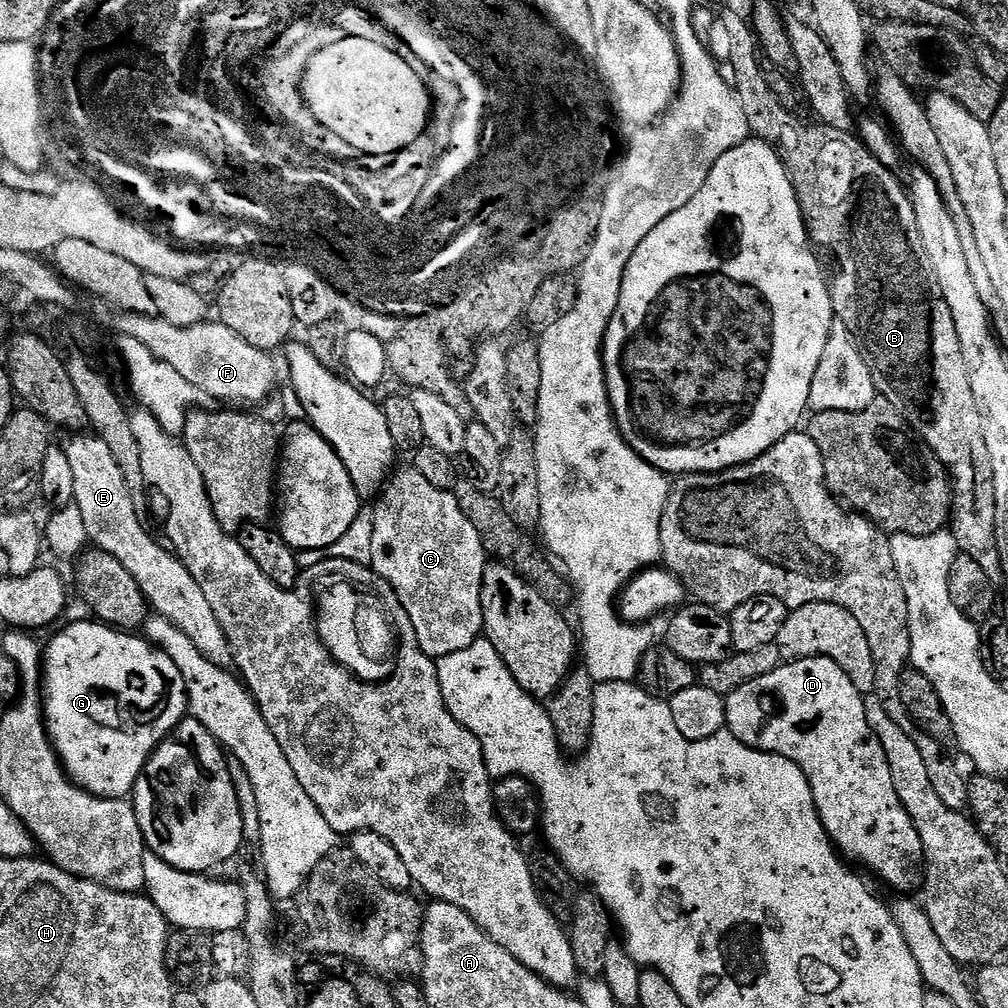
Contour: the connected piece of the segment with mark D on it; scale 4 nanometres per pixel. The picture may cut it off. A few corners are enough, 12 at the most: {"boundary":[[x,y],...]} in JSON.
{"boundary":[[825,656],[725,699],[797,764],[829,840],[900,894],[922,880],[864,696]]}

